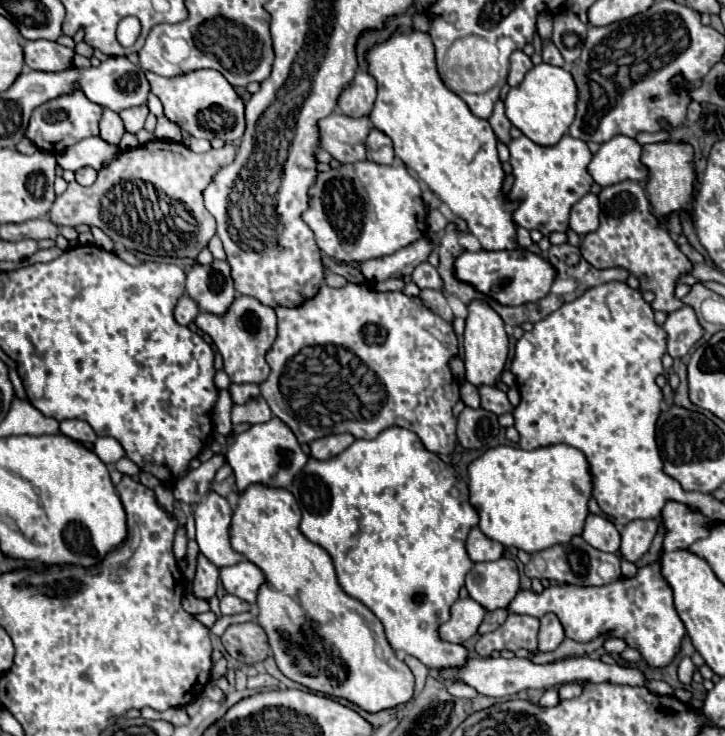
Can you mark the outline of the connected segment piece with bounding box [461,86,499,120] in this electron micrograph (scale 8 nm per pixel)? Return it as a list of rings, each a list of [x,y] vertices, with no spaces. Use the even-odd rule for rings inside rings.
[[[499,86],[489,90],[487,94],[461,94],[461,98],[467,102],[469,110],[477,116],[477,118],[489,118],[493,112],[493,104],[499,98]]]

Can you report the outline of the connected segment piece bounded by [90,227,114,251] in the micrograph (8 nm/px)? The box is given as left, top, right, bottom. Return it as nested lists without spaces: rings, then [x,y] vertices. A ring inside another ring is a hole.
[[[90,227],[90,230],[93,234],[96,246],[106,251],[112,251],[114,249],[113,241],[101,229],[97,227]]]

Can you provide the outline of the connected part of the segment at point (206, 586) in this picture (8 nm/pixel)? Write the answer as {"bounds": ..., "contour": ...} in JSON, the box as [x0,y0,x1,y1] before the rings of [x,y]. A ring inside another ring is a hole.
{"bounds":[193,554,219,600],"contour":[[[199,554],[197,556],[197,574],[193,580],[195,596],[203,598],[203,600],[213,598],[217,584],[219,584],[219,568],[213,562],[209,562],[203,554]]]}

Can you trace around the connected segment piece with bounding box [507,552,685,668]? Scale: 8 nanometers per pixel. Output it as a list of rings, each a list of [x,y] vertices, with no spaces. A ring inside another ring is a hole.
[[[661,552],[653,564],[637,568],[633,578],[619,578],[603,586],[557,584],[547,586],[541,594],[521,590],[507,610],[535,618],[551,612],[563,624],[565,636],[575,642],[591,642],[597,636],[623,638],[627,646],[639,650],[643,660],[653,668],[669,666],[685,636],[685,626],[673,604],[673,592],[661,574]]]

